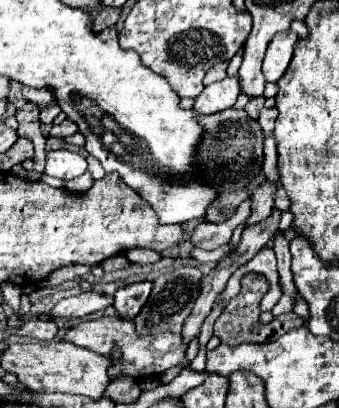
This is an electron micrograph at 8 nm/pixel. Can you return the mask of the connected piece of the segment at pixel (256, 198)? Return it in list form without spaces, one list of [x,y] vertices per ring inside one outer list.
[[[263,181],[261,187],[253,193],[253,197],[251,197],[251,201],[253,201],[251,217],[247,219],[247,227],[257,225],[259,221],[265,221],[271,215],[271,211],[273,211],[273,193],[275,193],[275,185],[271,185],[267,181]]]

